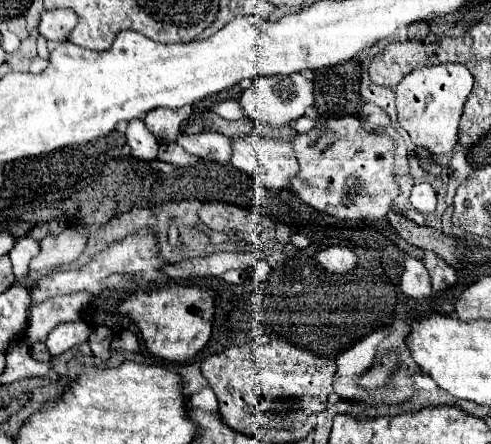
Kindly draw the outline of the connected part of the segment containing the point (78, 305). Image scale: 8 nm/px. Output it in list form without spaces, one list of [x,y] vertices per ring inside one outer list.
[[[82,291],[82,293],[72,293],[72,295],[58,295],[44,301],[42,305],[32,307],[28,341],[44,343],[56,325],[66,323],[66,321],[78,321],[88,301],[90,301],[90,295]]]

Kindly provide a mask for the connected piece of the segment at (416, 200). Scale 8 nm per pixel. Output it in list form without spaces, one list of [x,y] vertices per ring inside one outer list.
[[[426,181],[414,183],[412,195],[410,195],[410,203],[414,205],[414,209],[418,209],[424,215],[432,213],[436,209],[436,193],[430,187],[430,183],[426,183]]]

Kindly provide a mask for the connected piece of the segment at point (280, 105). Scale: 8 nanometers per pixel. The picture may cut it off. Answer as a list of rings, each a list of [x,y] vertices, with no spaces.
[[[300,73],[292,75],[274,75],[274,77],[256,77],[252,87],[241,93],[239,102],[242,103],[246,115],[256,121],[264,121],[272,127],[282,127],[290,121],[300,119],[308,107],[316,103],[314,99],[314,83]]]

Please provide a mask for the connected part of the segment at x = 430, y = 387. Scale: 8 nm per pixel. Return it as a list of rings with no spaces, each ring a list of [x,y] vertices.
[[[410,375],[410,381],[412,381],[412,385],[416,387],[416,389],[422,389],[422,391],[438,391],[440,387],[428,377],[428,375]]]

